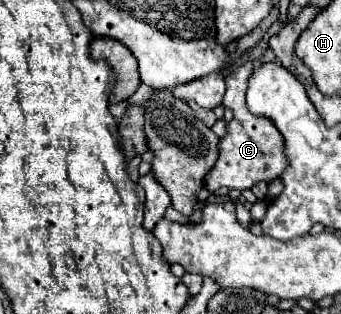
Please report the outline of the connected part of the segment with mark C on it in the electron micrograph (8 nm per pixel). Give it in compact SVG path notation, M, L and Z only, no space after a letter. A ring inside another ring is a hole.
M246 61L244 65L230 71L226 77L226 95L224 95L224 107L234 109L234 119L226 127L226 135L218 143L218 159L214 167L204 177L204 187L210 193L216 193L218 189L252 189L258 181L274 181L280 177L280 173L288 167L288 159L284 157L284 139L276 131L274 123L266 117L256 117L248 111L246 105L246 91L248 77L254 71L254 61Z

